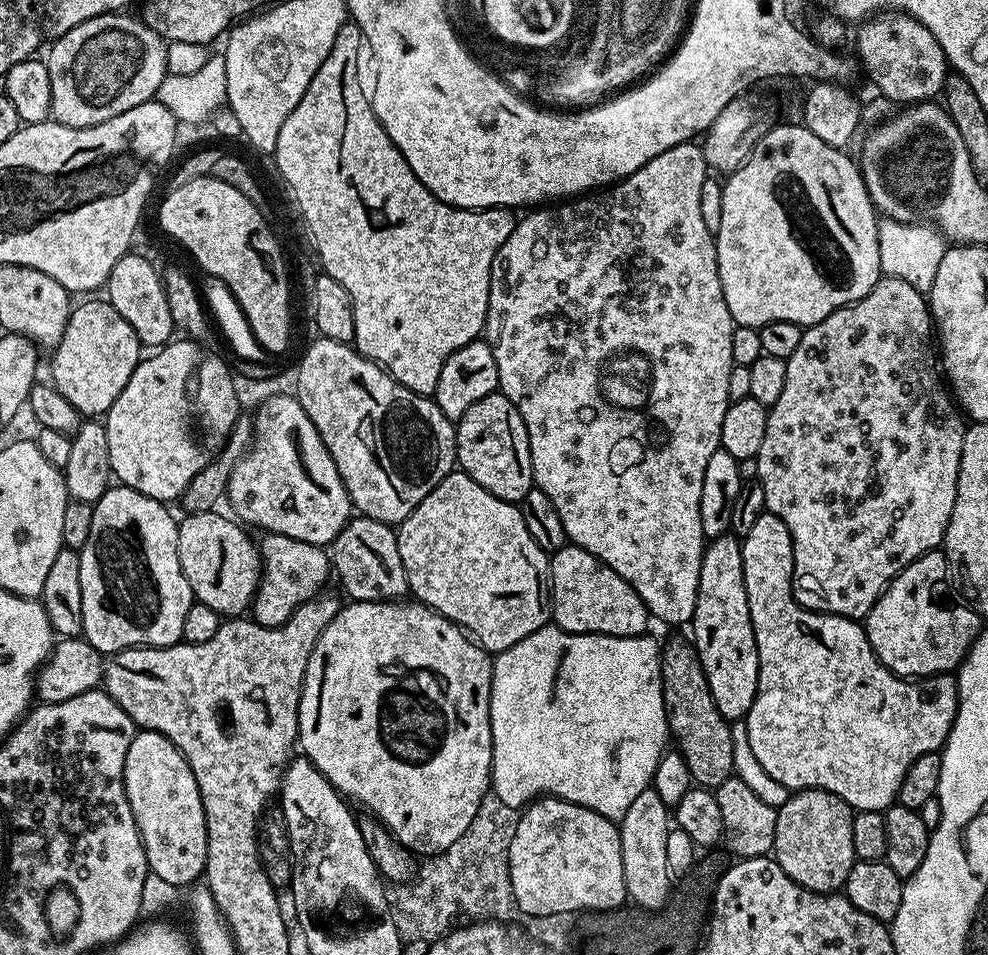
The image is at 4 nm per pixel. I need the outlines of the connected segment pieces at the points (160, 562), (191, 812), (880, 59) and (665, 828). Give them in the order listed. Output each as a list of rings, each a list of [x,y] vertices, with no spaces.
[[[109,486],[99,501],[92,504],[90,518],[90,538],[78,549],[80,554],[80,569],[82,570],[82,626],[83,639],[90,642],[101,654],[115,654],[124,648],[165,648],[171,644],[179,644],[182,640],[182,626],[186,622],[186,610],[194,602],[190,582],[186,582],[186,574],[182,574],[182,566],[178,562],[178,520],[167,512],[165,505],[159,500],[150,498],[133,488]]]
[[[137,731],[136,737],[130,742],[130,750],[126,750],[124,789],[130,802],[130,810],[134,814],[134,822],[138,826],[138,834],[142,838],[142,846],[146,850],[149,873],[162,878],[162,882],[177,886],[192,883],[195,885],[195,880],[204,876],[204,863],[208,857],[206,814],[202,810],[198,782],[186,758],[177,750],[174,742],[170,742],[170,738],[157,732]]]
[[[881,10],[869,15],[859,28],[855,52],[859,67],[868,71],[883,99],[893,105],[900,104],[896,106],[911,106],[931,101],[943,93],[944,82],[950,74],[948,55],[922,22],[906,12]]]
[[[655,788],[642,790],[618,822],[622,850],[623,880],[627,897],[640,908],[656,911],[667,904],[672,894],[672,877],[667,865],[666,841],[672,827],[670,808]]]

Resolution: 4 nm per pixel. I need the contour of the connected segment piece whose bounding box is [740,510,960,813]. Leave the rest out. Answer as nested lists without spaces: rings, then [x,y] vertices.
[[[766,510],[760,515],[758,522],[754,522],[750,534],[742,537],[740,549],[742,550],[746,598],[750,606],[750,618],[754,626],[754,638],[758,646],[758,662],[760,663],[756,697],[746,717],[749,753],[758,762],[758,766],[762,766],[762,770],[766,770],[766,774],[770,774],[770,778],[774,778],[774,782],[778,782],[790,790],[825,788],[830,794],[838,794],[838,798],[846,801],[856,812],[887,812],[893,804],[897,803],[902,778],[906,778],[906,770],[910,770],[914,758],[922,758],[922,754],[940,752],[948,740],[960,701],[960,692],[956,688],[956,676],[941,674],[929,676],[919,682],[909,682],[907,679],[897,676],[877,658],[870,646],[868,633],[865,632],[863,623],[846,616],[831,616],[828,612],[811,612],[809,608],[801,606],[792,597],[790,530],[786,530],[786,522],[782,522],[782,518],[778,518],[773,512]]]

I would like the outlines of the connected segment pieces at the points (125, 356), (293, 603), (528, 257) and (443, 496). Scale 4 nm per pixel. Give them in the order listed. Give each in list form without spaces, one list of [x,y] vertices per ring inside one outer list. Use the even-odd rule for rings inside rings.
[[[96,298],[85,299],[88,300],[85,304],[77,303],[73,307],[66,330],[51,353],[52,387],[84,418],[100,418],[108,413],[142,359],[142,345],[134,327],[107,299],[92,299]]]
[[[273,532],[261,535],[258,540],[262,567],[260,585],[250,605],[251,619],[264,628],[282,626],[292,617],[292,611],[307,600],[321,595],[324,583],[330,580],[330,556],[319,544],[286,538]]]
[[[689,142],[660,152],[654,158],[650,158],[646,166],[603,190],[596,190],[591,194],[557,203],[555,206],[537,207],[524,214],[529,216],[520,216],[515,221],[513,231],[500,243],[490,274],[486,339],[494,350],[494,362],[498,362],[499,391],[503,392],[506,398],[510,398],[510,402],[524,419],[530,442],[532,479],[535,487],[540,488],[542,494],[550,498],[550,502],[554,502],[554,510],[558,510],[558,518],[562,518],[562,526],[569,541],[594,554],[594,558],[610,566],[610,570],[626,578],[626,582],[630,582],[630,586],[634,586],[634,590],[642,598],[649,613],[655,619],[657,616],[664,624],[687,625],[694,614],[700,567],[706,547],[700,513],[702,477],[706,475],[706,462],[710,462],[710,454],[721,448],[722,418],[726,418],[726,410],[730,403],[728,387],[733,366],[730,338],[734,321],[722,294],[716,238],[706,228],[705,219],[702,218],[702,186],[709,176],[710,169],[704,161],[703,147],[699,143]],[[625,353],[640,354],[647,357],[651,364],[648,403],[656,416],[660,417],[660,422],[666,425],[666,430],[674,437],[668,439],[666,448],[646,446],[647,435],[643,429],[643,421],[630,410],[618,408],[604,399],[601,392],[602,369],[613,358]]]
[[[453,470],[449,472],[446,478],[442,478],[442,482],[438,482],[438,486],[434,486],[434,490],[430,494],[426,494],[426,498],[422,498],[422,502],[418,502],[416,509],[398,526],[396,541],[398,542],[398,554],[402,554],[402,566],[406,570],[411,595],[419,603],[425,604],[426,607],[434,609],[435,612],[441,612],[447,620],[453,620],[455,624],[459,624],[465,632],[474,637],[476,643],[485,652],[489,654],[504,652],[510,646],[522,642],[522,638],[526,638],[526,634],[534,634],[534,630],[543,628],[545,624],[549,623],[549,553],[544,552],[538,546],[538,542],[534,542],[534,538],[530,538],[530,530],[526,530],[526,522],[522,518],[519,507],[513,501],[503,500],[494,494],[490,494],[490,490],[478,486],[478,482],[474,482],[474,478],[470,478],[464,471]]]

